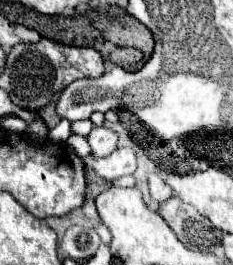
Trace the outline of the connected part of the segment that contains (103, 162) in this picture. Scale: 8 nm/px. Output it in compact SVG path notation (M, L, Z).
M118 148L108 158L96 158L90 154L88 158L84 158L84 164L86 170L94 170L106 180L114 180L136 170L136 154L132 148Z

